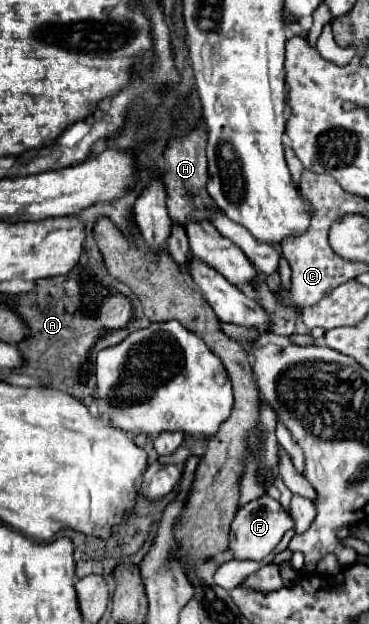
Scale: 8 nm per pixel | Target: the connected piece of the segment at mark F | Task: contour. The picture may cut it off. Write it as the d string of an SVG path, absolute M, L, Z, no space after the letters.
M264 494L262 498L254 500L252 504L246 504L236 512L236 518L232 522L232 532L230 532L230 550L238 560L262 560L278 546L282 536L292 528L294 528L294 520L290 512L278 500Z

